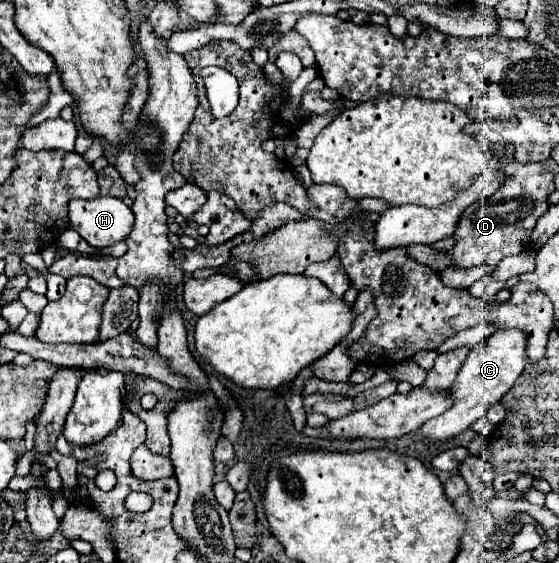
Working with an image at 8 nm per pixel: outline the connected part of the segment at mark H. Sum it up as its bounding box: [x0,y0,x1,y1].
[68,195,134,249]

